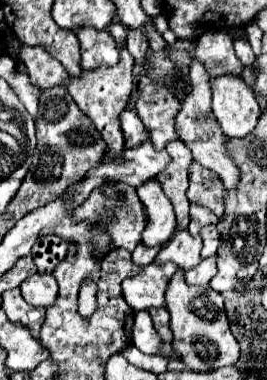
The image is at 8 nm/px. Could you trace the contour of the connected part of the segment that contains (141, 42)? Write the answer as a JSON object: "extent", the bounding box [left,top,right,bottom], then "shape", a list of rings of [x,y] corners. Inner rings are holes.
{"extent":[127,29,149,65],"shape":[[[131,29],[127,33],[127,49],[135,57],[137,65],[143,65],[143,53],[147,53],[147,47],[149,47],[149,41],[141,31]]]}

